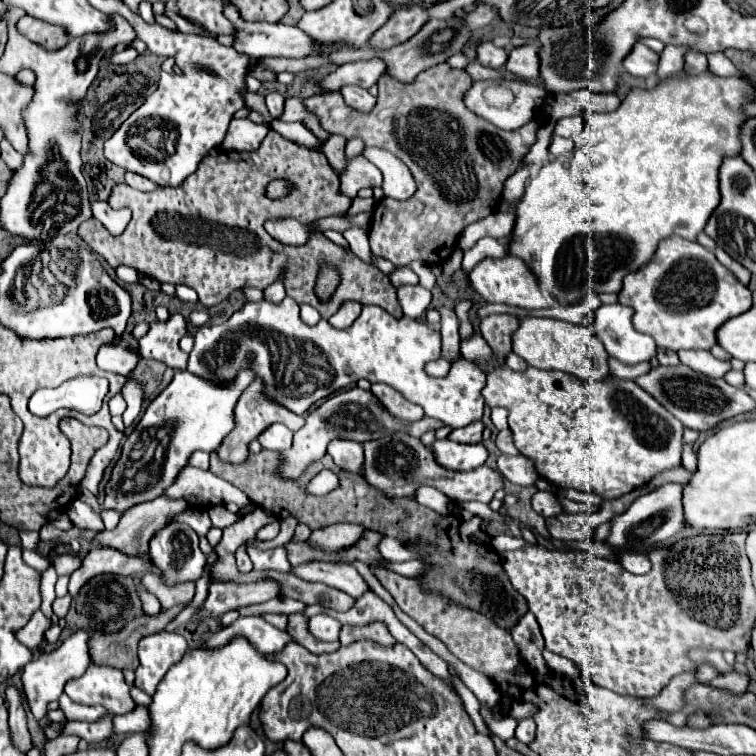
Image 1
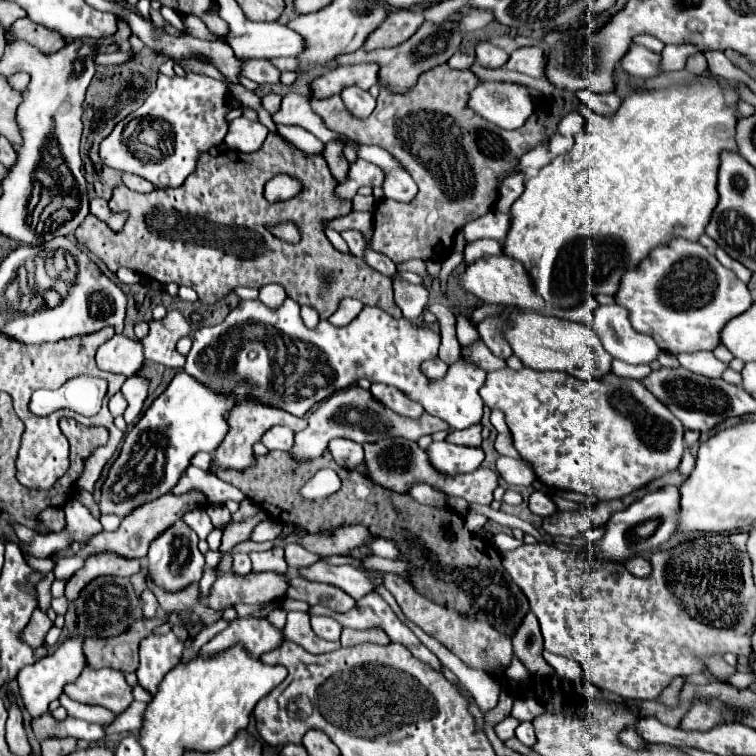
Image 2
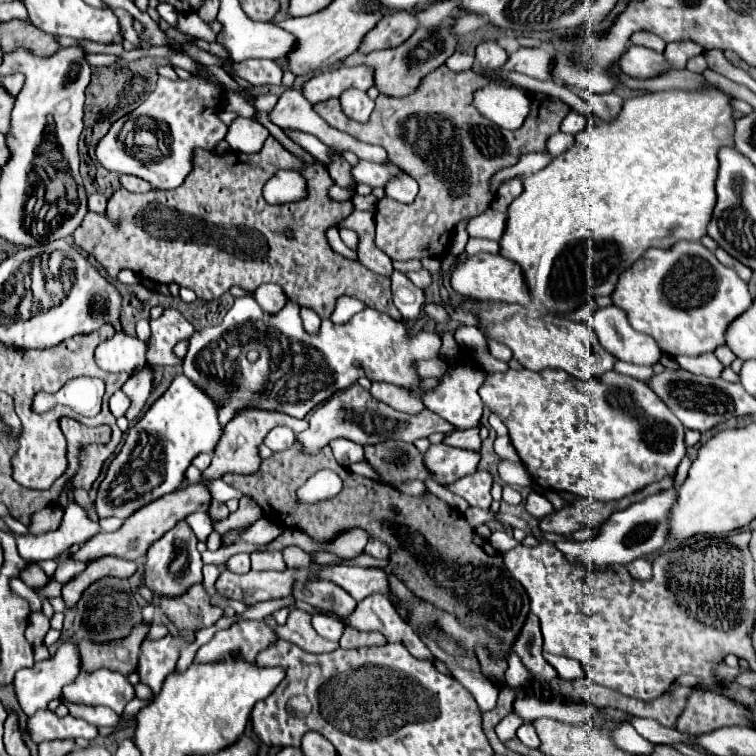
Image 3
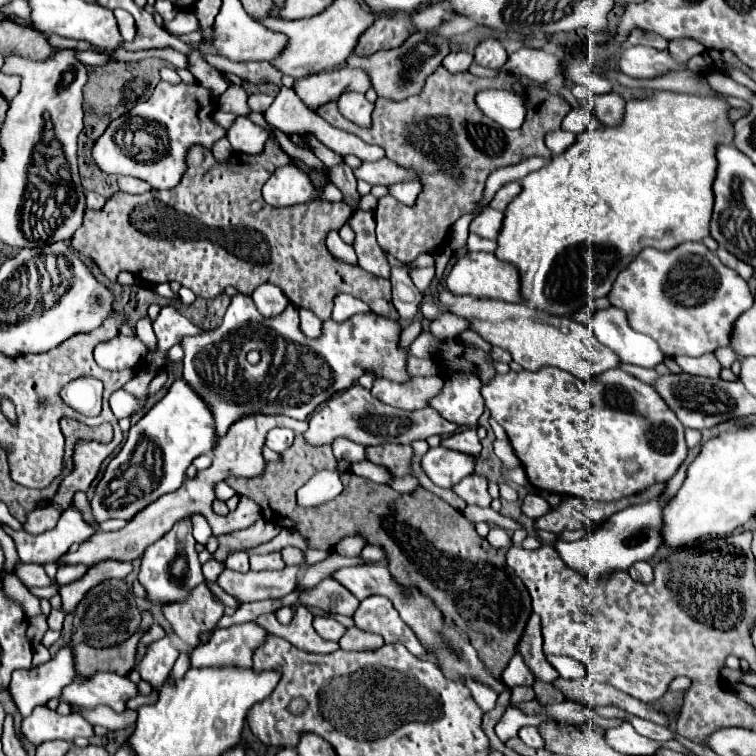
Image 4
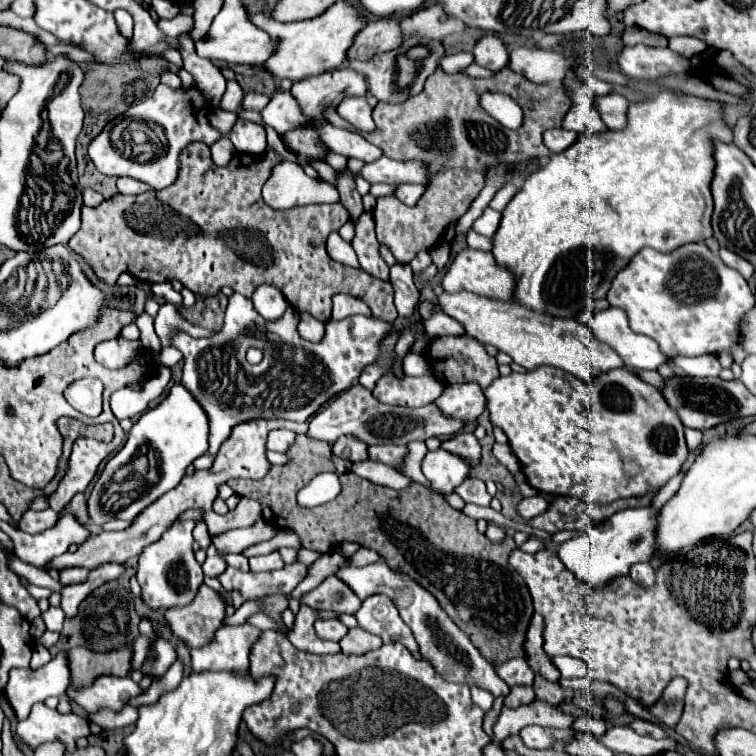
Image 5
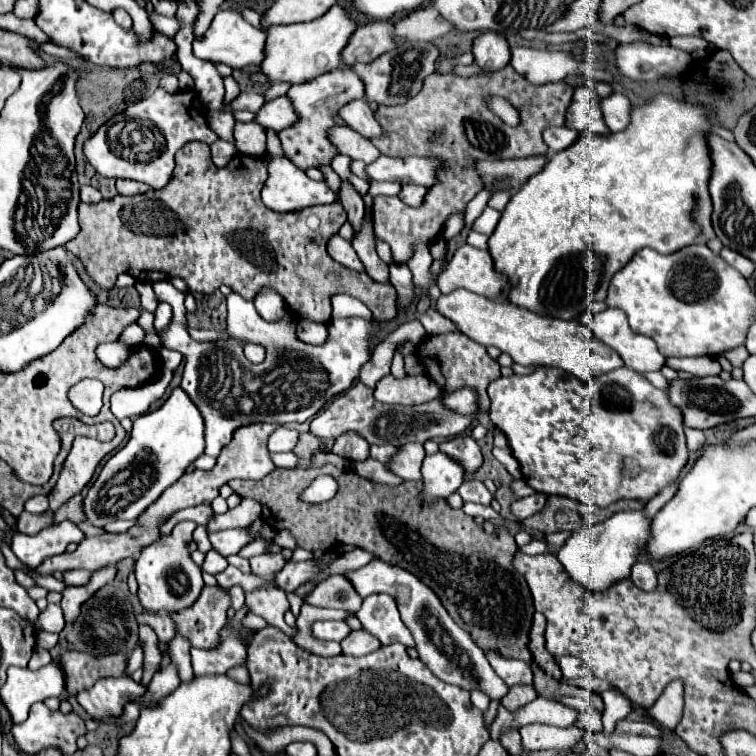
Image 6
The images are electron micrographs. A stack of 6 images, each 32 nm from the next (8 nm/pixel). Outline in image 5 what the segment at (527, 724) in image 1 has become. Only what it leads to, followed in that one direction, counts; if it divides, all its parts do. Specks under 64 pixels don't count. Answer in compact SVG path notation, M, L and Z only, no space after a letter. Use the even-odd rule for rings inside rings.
M526 726L520 730L520 738L528 748L552 748L554 742L566 742L572 734L574 734L572 730L552 732L552 728L542 728L542 726Z

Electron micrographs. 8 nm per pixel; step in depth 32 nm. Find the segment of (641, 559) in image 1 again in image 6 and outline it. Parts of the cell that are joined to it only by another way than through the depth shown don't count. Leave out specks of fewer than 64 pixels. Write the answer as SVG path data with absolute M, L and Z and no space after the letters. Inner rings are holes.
M638 562L632 566L630 580L642 588L642 590L654 590L656 588L656 572L650 562Z

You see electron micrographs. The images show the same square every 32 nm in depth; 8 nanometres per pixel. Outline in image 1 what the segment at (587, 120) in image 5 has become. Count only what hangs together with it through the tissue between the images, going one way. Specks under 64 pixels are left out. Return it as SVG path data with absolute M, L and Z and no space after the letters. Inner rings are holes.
M572 116L572 118L558 120L558 122L556 122L556 128L554 128L554 134L556 134L556 136L562 136L562 138L568 138L568 136L580 134L582 128L584 128L584 118Z

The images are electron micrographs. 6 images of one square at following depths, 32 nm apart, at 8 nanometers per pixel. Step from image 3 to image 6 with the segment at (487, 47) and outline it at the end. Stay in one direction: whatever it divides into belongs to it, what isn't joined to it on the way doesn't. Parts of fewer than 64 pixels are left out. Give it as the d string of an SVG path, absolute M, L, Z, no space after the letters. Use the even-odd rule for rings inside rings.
M484 32L474 40L474 62L488 70L502 70L510 62L510 46L504 36L496 32Z

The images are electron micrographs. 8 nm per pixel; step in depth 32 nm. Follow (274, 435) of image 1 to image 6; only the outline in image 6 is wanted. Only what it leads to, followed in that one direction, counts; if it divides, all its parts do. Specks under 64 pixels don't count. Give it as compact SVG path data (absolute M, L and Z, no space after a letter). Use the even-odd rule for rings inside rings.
M280 426L278 430L274 430L268 438L268 450L270 452L290 452L296 446L298 440L298 432Z

